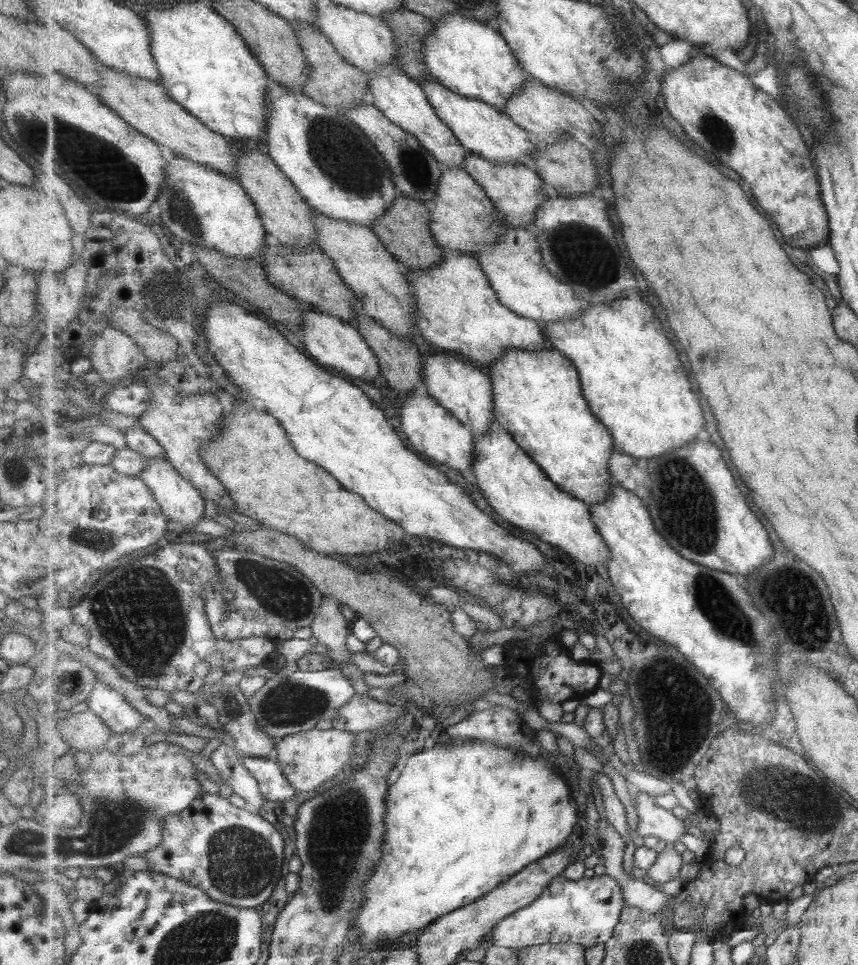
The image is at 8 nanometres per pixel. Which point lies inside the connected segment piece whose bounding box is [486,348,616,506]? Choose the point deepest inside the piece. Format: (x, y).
(540, 400)

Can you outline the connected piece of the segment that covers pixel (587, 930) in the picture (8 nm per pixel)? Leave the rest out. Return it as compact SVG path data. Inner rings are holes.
M606 873L592 878L571 881L557 877L539 901L505 917L492 934L493 944L505 948L524 949L545 943L581 943L591 948L611 940L625 909L624 891L620 882Z

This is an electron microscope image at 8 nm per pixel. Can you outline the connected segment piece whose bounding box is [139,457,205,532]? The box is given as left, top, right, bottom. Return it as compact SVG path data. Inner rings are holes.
M151 457L145 468L140 472L139 476L147 487L151 489L155 501L162 506L164 515L169 518L169 524L177 532L187 532L186 526L194 526L195 522L199 522L205 517L205 500L201 496L200 490L193 486L178 470L177 467L166 457Z

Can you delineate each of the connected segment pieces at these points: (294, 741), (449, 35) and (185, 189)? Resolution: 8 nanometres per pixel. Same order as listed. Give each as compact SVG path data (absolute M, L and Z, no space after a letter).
M311 729L276 739L275 759L297 792L319 788L321 784L337 776L343 766L355 756L354 733L336 729Z
M446 14L434 22L436 30L426 36L424 48L422 48L424 50L424 62L428 64L432 79L449 87L449 90L455 94L475 98L505 112L509 101L528 82L529 74L503 34L497 28L487 26L483 22L475 22L472 18L465 18L462 14Z
M176 156L168 162L168 178L160 192L159 202L163 222L177 234L176 238L187 241L194 247L216 248L233 258L262 259L262 250L267 244L268 230L260 212L245 187L235 178L229 178L204 164Z

